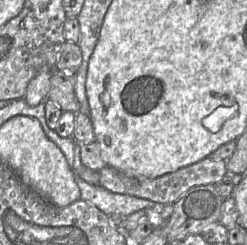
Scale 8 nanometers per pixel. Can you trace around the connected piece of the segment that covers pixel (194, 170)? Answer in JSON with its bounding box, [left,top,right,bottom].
[99,157,227,205]

